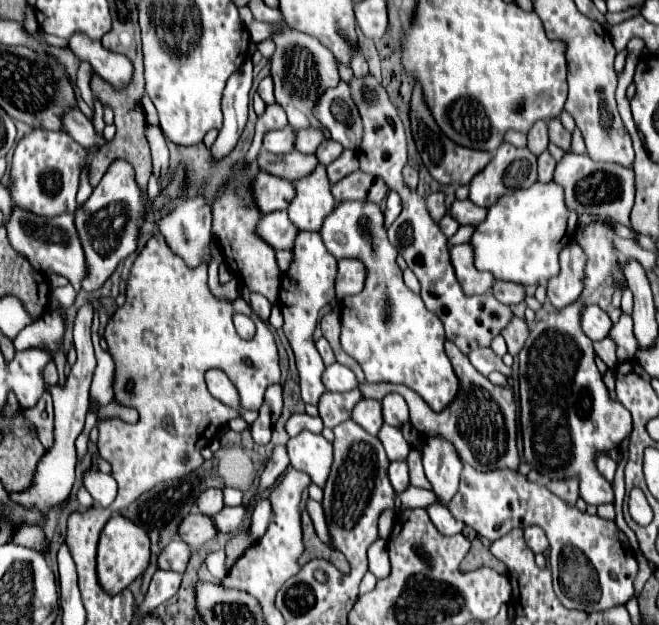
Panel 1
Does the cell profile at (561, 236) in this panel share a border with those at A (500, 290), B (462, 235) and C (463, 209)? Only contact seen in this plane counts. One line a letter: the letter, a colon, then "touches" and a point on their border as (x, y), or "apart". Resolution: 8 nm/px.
A: touches (511, 281)
B: touches (472, 235)
C: touches (484, 218)

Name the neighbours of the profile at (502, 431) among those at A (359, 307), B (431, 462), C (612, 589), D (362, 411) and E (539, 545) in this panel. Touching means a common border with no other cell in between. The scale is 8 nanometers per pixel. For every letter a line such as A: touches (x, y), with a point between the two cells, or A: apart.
A: touches (420, 395)
B: touches (448, 441)
C: touches (490, 469)
D: touches (372, 398)
E: apart

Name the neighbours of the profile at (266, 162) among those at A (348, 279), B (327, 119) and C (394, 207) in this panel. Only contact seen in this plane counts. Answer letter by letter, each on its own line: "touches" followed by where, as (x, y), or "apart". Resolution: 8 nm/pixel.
A: apart
B: apart
C: apart

